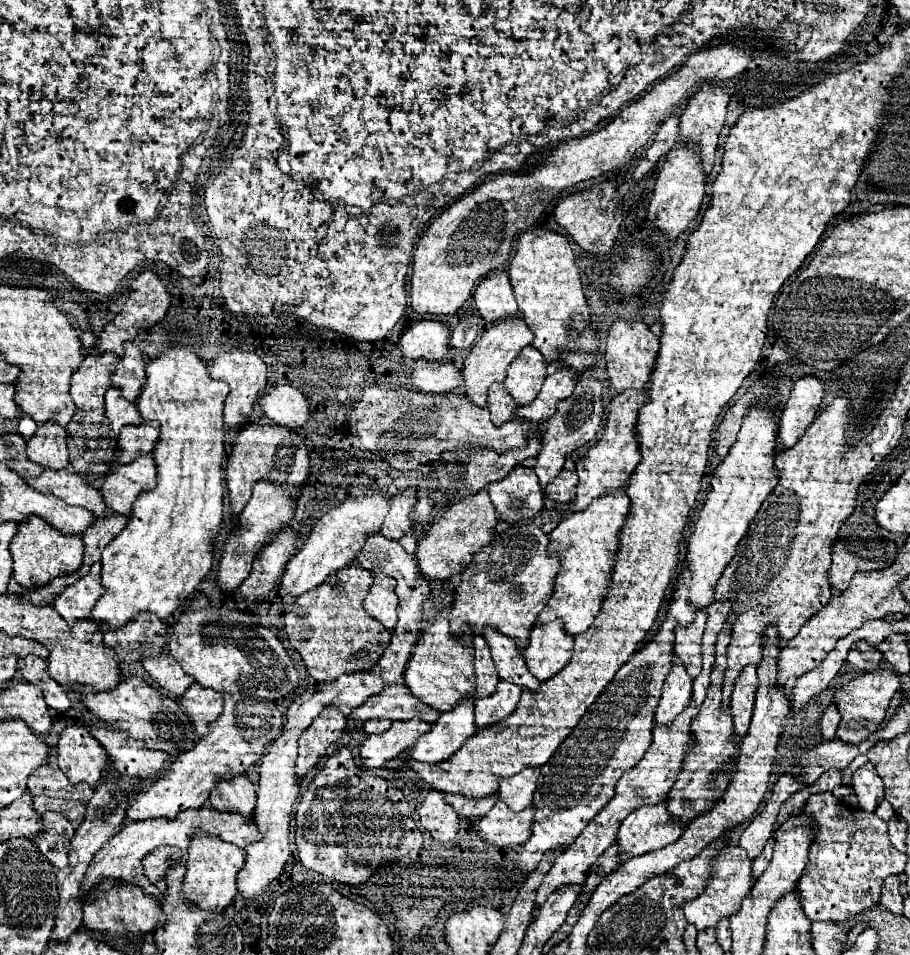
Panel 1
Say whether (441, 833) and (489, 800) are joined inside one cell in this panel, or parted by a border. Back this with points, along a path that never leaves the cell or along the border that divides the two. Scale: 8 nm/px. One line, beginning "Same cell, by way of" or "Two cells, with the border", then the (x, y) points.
Two cells, with the border (446, 794), (445, 799), (447, 800), (447, 803), (450, 803), (454, 807), (454, 810), (460, 815), (460, 818), (462, 820)

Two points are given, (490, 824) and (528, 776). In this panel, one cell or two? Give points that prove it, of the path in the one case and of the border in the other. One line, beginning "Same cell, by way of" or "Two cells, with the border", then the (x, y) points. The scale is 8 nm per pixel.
Two cells, with the border (498, 800), (503, 800), (509, 806), (509, 809), (511, 809), (511, 811), (516, 812), (522, 811), (525, 807), (529, 807), (529, 805), (533, 804)

